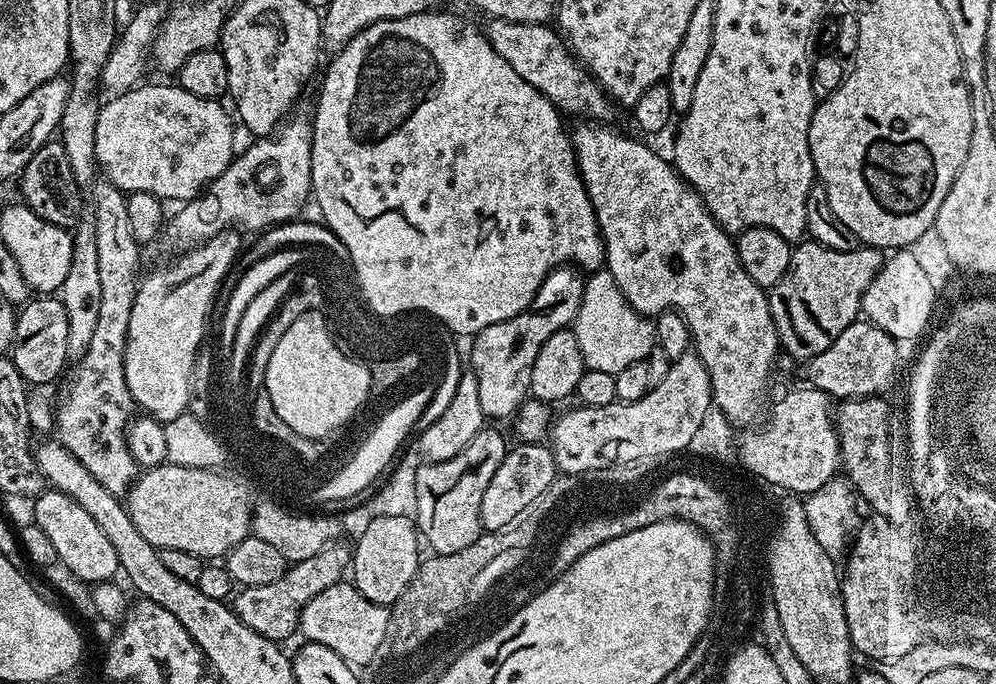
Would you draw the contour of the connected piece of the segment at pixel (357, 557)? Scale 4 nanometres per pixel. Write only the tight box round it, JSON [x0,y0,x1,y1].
[350,516,422,606]

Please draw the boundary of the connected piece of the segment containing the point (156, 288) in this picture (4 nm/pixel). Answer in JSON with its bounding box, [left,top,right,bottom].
[124,230,242,422]

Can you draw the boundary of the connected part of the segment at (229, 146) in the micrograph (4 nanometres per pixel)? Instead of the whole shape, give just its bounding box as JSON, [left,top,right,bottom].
[94,82,237,202]

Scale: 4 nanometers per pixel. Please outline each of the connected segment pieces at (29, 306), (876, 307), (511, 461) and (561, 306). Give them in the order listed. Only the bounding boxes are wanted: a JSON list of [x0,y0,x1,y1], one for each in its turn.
[[10,294,69,385],[862,250,938,342],[480,442,558,532],[470,266,583,422]]

